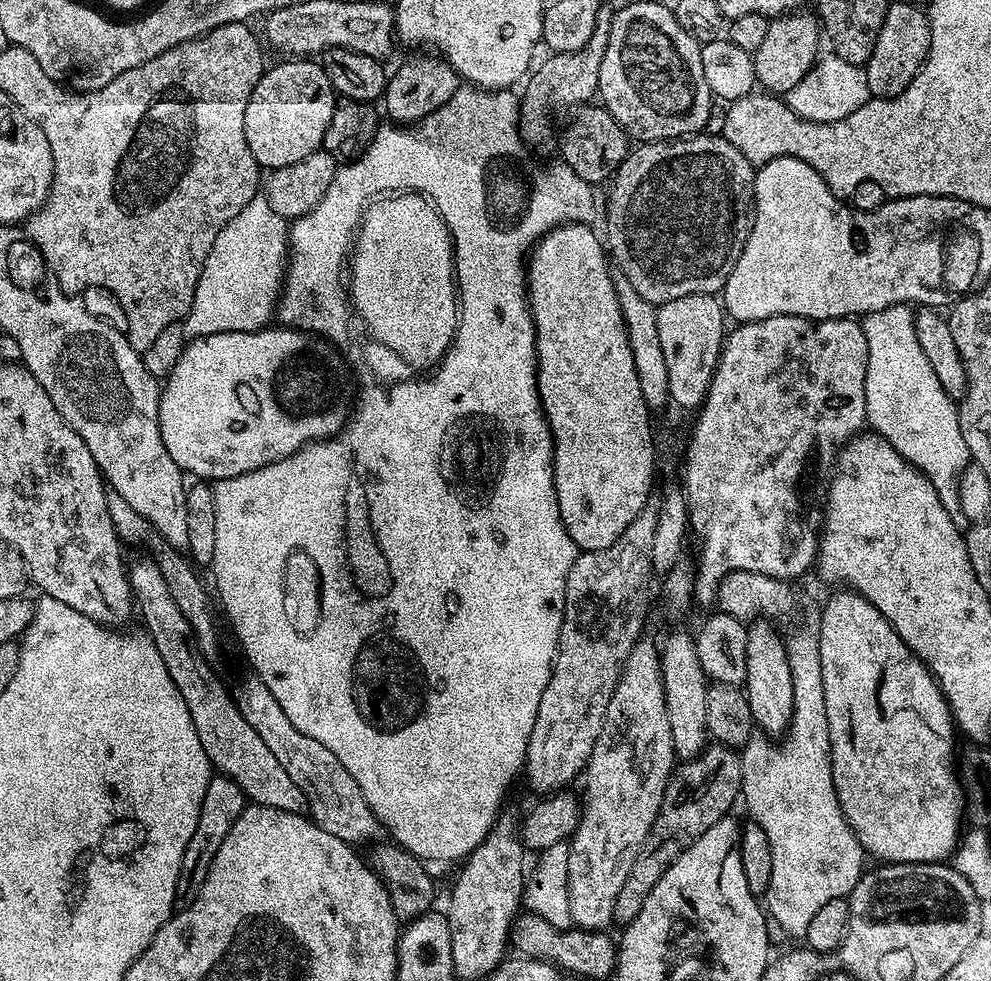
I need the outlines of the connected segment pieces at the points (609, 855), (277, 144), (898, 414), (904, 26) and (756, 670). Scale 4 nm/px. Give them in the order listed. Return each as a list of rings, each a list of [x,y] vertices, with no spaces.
[[[640,638],[624,659],[624,669],[620,672],[618,682],[610,702],[606,706],[604,720],[600,723],[600,733],[594,750],[582,773],[584,796],[579,809],[576,830],[570,837],[566,859],[568,861],[568,910],[572,924],[577,928],[604,930],[613,923],[614,898],[634,858],[658,814],[662,804],[668,778],[674,771],[674,753],[670,738],[670,720],[664,698],[664,683],[660,669],[660,654],[657,645],[646,638]]]
[[[284,58],[281,64],[271,65],[246,102],[244,129],[250,154],[264,170],[302,162],[306,154],[314,154],[323,145],[337,103],[338,93],[315,59]]]
[[[889,304],[888,307],[869,312],[863,317],[862,323],[866,336],[866,350],[868,351],[868,365],[866,366],[866,420],[870,428],[872,424],[871,431],[875,435],[882,437],[906,463],[913,464],[923,476],[927,476],[933,487],[937,490],[945,490],[944,488],[951,489],[958,479],[958,473],[966,468],[970,462],[968,447],[966,446],[966,438],[962,438],[962,426],[960,425],[957,401],[945,392],[942,384],[938,382],[937,375],[934,374],[933,367],[926,360],[926,356],[918,344],[918,339],[915,334],[915,320],[913,315],[913,309],[908,304]]]
[[[889,3],[886,10],[885,20],[881,29],[878,30],[876,41],[873,44],[873,52],[870,54],[867,63],[863,65],[868,83],[869,93],[876,98],[887,98],[896,96],[914,79],[917,70],[924,59],[928,57],[928,47],[930,46],[930,26],[928,25],[928,14],[923,7],[915,8],[912,4]]]
[[[756,618],[747,625],[746,638],[746,678],[742,691],[748,698],[752,723],[761,733],[775,736],[787,729],[792,718],[793,682],[790,678],[786,640],[774,632],[769,621]]]

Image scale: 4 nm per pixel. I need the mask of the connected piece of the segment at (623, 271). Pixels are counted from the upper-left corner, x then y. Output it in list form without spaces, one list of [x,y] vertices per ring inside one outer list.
[[[693,134],[679,140],[654,140],[641,143],[633,147],[619,168],[611,177],[612,189],[608,192],[608,240],[606,236],[606,248],[611,259],[620,267],[619,275],[628,283],[634,291],[646,302],[659,306],[670,302],[674,298],[682,298],[690,294],[706,294],[707,296],[719,293],[723,289],[730,270],[740,257],[742,246],[748,237],[750,217],[754,212],[754,185],[756,182],[756,168],[745,158],[742,150],[735,148],[723,135],[708,136],[709,134]]]

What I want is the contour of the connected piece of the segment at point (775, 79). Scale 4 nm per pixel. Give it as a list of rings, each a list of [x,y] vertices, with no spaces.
[[[804,11],[769,19],[762,46],[758,46],[758,50],[752,53],[756,82],[765,92],[786,94],[794,90],[794,86],[806,78],[818,59],[820,44],[822,46],[822,28],[811,11]]]

